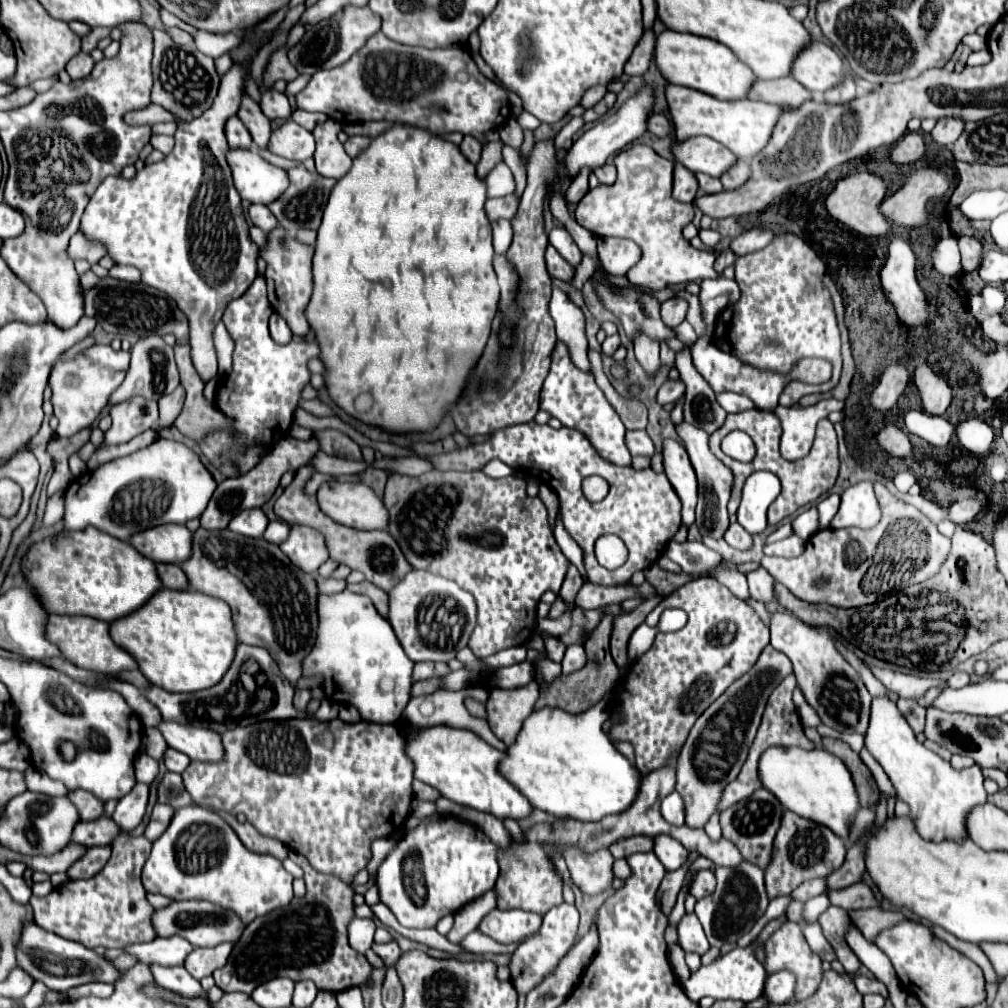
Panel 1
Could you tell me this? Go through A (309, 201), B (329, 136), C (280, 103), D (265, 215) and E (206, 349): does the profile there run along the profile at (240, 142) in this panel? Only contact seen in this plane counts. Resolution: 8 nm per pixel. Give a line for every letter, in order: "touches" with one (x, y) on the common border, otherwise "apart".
A: apart
B: apart
C: apart
D: apart
E: touches (224, 130)

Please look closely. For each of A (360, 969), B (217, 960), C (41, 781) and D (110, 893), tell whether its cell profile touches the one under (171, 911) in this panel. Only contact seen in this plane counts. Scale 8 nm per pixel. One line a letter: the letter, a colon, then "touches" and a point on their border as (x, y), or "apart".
A: touches (240, 935)
B: touches (216, 945)
C: apart
D: touches (151, 923)

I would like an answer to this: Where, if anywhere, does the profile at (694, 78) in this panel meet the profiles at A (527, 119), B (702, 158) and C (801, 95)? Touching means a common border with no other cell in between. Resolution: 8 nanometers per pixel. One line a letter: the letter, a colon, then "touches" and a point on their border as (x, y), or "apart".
A: apart
B: apart
C: touches (750, 88)

